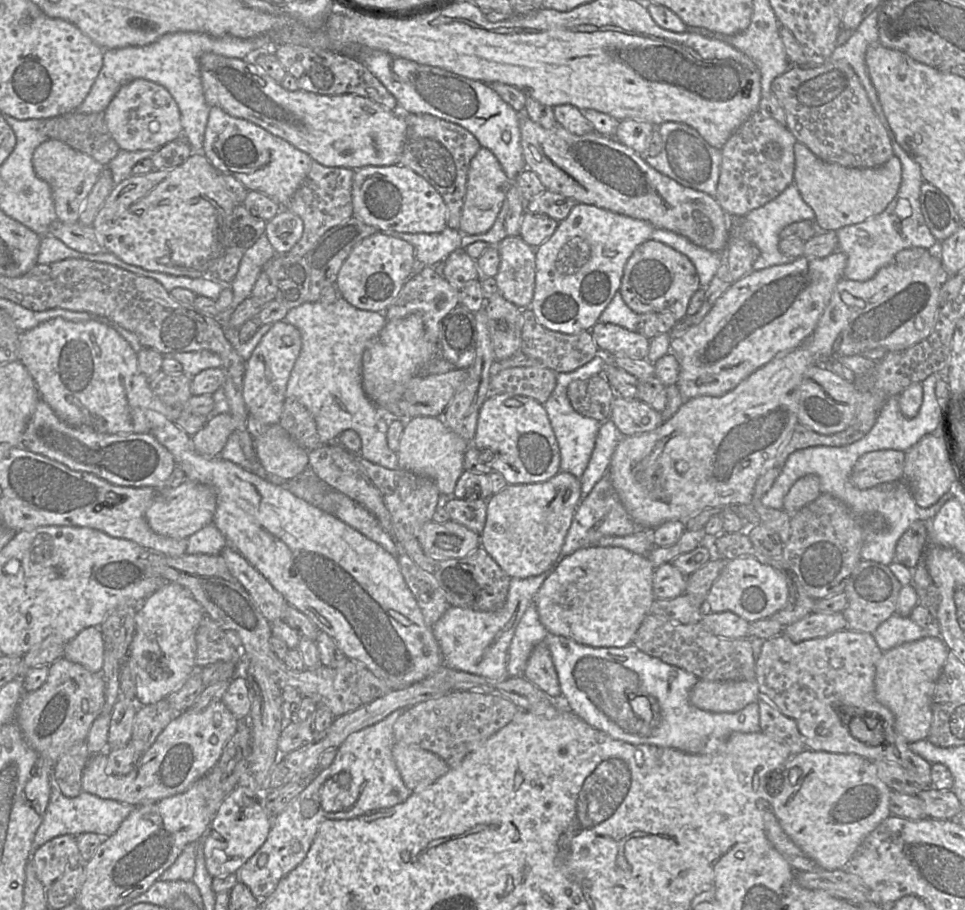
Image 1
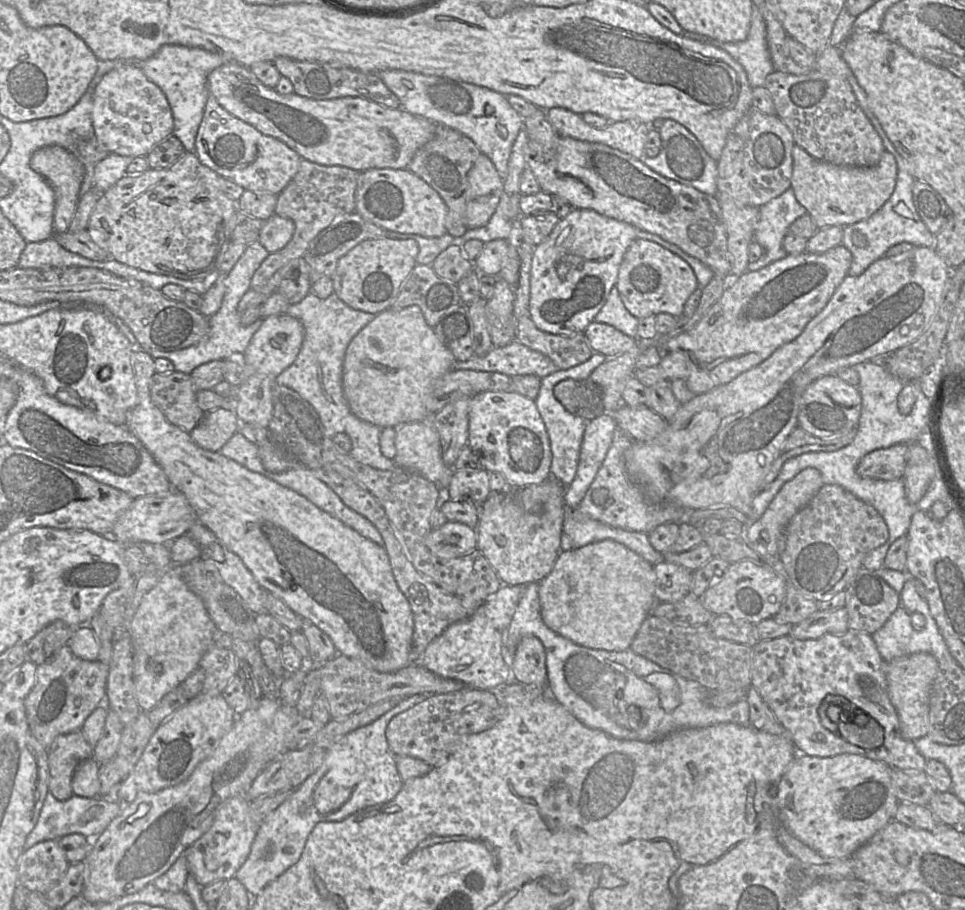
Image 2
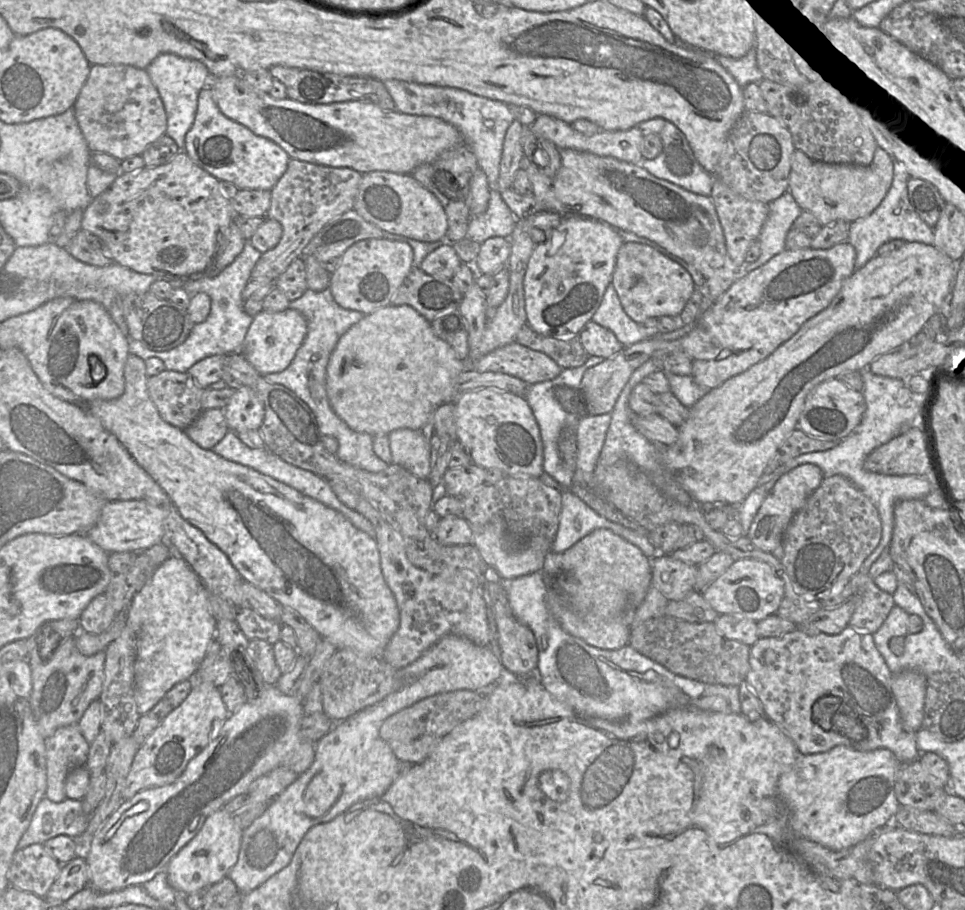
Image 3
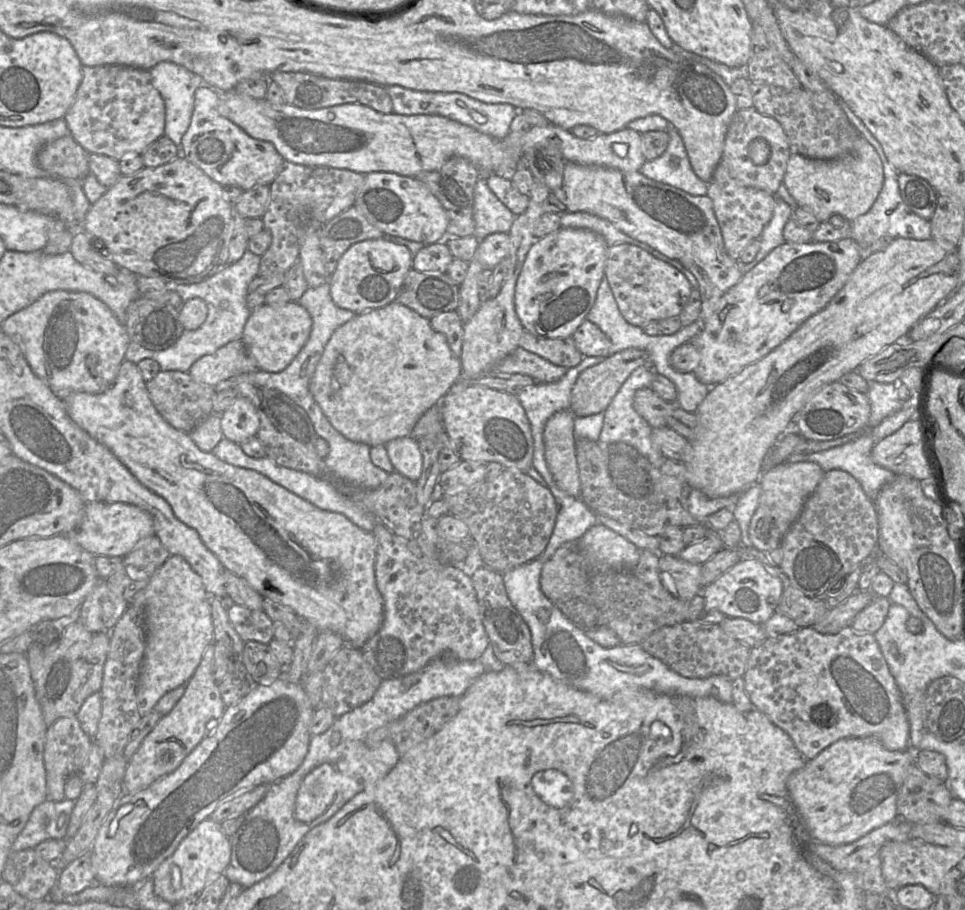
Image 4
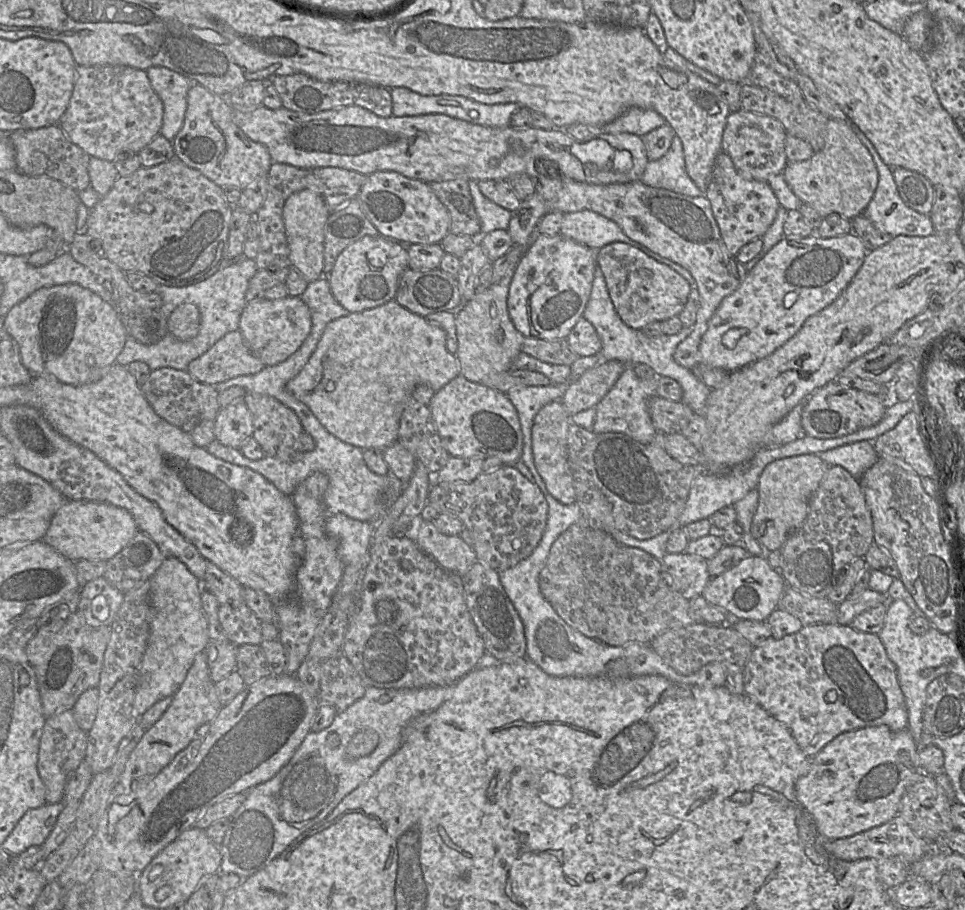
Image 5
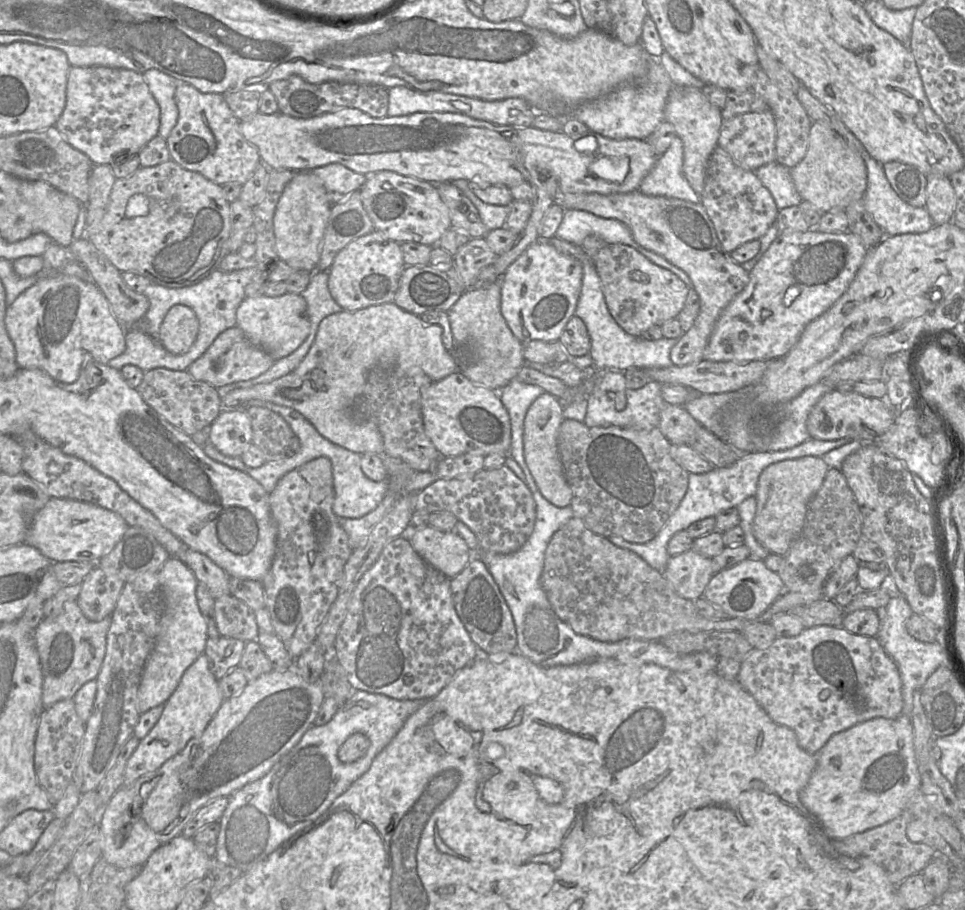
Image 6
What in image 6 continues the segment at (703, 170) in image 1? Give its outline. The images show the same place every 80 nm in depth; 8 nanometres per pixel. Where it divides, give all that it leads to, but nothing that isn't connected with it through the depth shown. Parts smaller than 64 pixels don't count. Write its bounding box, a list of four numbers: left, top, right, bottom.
[639,136,700,203]

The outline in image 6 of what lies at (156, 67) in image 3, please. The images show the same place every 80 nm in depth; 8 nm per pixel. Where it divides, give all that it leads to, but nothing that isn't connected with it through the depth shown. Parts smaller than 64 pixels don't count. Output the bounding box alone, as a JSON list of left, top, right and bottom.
[142,69,179,140]

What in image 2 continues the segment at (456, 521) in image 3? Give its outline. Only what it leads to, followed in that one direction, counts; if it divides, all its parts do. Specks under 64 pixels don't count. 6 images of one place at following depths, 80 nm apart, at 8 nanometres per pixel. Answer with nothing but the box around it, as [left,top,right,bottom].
[424,520,477,559]

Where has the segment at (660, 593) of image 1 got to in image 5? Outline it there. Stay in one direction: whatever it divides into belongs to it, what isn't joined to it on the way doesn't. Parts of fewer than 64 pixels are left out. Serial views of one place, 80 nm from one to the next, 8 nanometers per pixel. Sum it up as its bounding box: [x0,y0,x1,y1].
[660,553,711,601]

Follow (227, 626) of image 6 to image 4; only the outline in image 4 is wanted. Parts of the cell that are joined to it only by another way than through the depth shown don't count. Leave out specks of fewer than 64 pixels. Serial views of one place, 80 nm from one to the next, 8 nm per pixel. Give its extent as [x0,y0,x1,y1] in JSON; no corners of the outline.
[227,604,274,644]

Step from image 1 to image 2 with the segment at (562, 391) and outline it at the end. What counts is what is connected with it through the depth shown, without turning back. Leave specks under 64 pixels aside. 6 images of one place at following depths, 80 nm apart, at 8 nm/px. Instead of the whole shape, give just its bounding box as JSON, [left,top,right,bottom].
[534,352,607,487]

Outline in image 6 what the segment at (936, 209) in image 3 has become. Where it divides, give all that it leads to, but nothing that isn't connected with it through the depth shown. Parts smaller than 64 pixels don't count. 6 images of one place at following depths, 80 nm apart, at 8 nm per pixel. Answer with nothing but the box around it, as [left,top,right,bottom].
[882,161,927,207]

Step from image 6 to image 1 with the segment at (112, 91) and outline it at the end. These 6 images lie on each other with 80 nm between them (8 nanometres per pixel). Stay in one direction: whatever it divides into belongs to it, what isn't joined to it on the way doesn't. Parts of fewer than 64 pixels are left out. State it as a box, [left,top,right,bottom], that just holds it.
[104,79,182,151]

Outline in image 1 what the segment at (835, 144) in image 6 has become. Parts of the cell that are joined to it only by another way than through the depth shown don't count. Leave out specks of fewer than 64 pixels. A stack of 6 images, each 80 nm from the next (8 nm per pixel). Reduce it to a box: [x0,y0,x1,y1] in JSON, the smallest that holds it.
[793,142,902,231]

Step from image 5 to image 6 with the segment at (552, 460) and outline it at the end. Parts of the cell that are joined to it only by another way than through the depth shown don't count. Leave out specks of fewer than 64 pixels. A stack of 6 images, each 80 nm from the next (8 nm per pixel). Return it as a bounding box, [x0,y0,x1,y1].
[523,392,572,507]

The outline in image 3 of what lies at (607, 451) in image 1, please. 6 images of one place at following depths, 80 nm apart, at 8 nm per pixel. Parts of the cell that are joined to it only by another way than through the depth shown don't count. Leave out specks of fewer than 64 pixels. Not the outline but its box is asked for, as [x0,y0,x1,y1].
[573,413,610,484]

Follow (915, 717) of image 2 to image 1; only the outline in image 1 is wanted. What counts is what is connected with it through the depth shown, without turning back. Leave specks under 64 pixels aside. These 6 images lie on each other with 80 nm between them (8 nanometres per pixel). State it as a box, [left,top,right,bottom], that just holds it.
[874,637,949,743]

